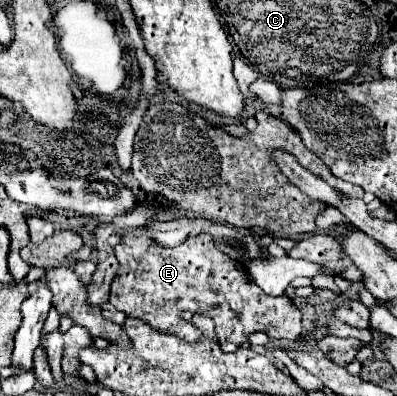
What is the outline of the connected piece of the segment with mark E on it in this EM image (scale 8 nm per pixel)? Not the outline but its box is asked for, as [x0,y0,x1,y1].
[109,229,301,351]

